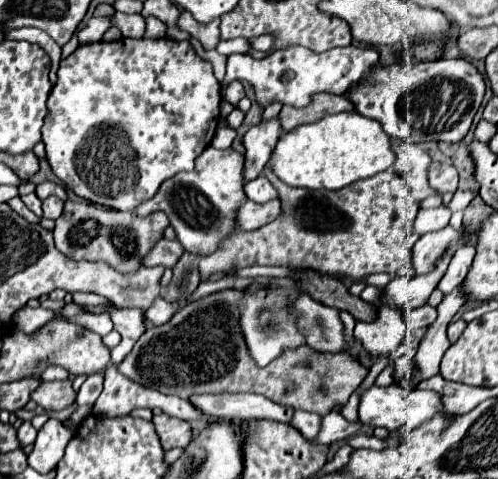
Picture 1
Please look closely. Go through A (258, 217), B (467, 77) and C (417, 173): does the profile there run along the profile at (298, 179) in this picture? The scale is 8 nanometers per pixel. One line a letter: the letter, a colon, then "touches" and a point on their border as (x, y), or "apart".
A: apart
B: touches (374, 120)
C: touches (322, 189)

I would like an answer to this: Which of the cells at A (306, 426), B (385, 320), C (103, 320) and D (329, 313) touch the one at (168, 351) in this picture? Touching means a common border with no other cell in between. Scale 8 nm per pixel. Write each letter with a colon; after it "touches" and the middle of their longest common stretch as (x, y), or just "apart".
A: touches (309, 411)
B: touches (357, 387)
C: apart
D: touches (322, 351)

